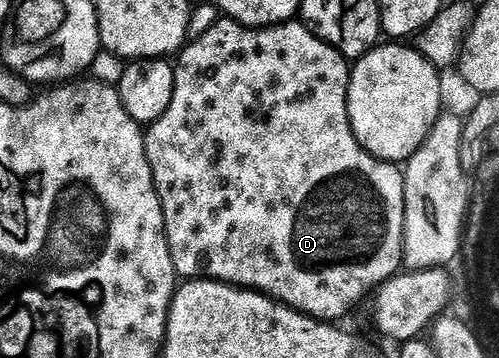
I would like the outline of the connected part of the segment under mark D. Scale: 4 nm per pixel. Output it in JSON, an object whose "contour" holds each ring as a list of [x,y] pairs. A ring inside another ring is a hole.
{"contour":[[[222,17],[219,20],[194,44],[183,46],[174,69],[172,105],[168,105],[164,117],[149,124],[144,131],[146,156],[162,202],[174,270],[186,281],[216,279],[232,287],[259,291],[261,295],[269,295],[311,319],[342,321],[338,319],[344,318],[365,297],[366,291],[373,292],[403,270],[406,203],[403,172],[395,164],[369,155],[356,141],[346,104],[351,68],[335,47],[317,39],[298,21],[277,23],[275,27],[245,27],[235,19]]]}

